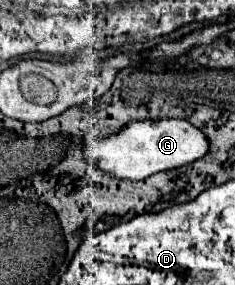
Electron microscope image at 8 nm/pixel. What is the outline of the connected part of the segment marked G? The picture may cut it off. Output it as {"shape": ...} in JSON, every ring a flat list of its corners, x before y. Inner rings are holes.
{"shape":[[161,118,161,120,133,120,127,122,119,132,105,138,95,138,85,134,83,154,89,166,99,168,101,172,117,178,139,182,151,174,179,168,197,158,203,158,209,150,209,140,201,130,191,126,185,118]]}

